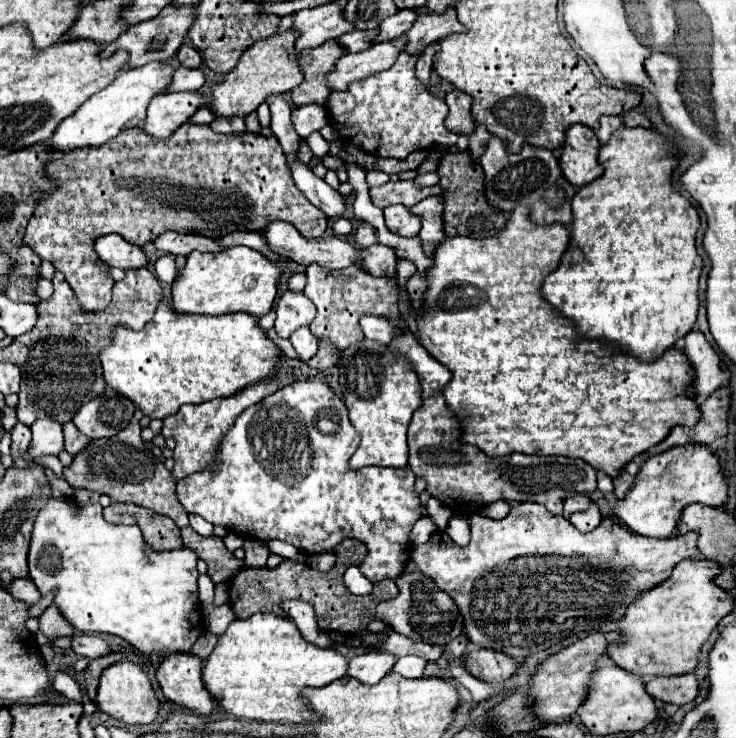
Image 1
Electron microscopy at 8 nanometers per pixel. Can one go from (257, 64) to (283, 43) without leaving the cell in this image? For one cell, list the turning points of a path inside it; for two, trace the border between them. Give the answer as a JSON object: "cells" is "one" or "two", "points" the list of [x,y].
{"cells":"one","points":[[267,49]]}

